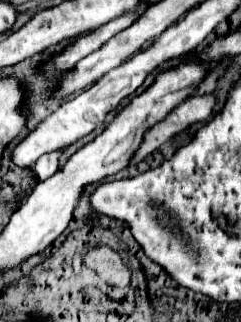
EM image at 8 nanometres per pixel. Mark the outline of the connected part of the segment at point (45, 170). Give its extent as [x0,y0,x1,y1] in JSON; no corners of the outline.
[33,151,61,181]

